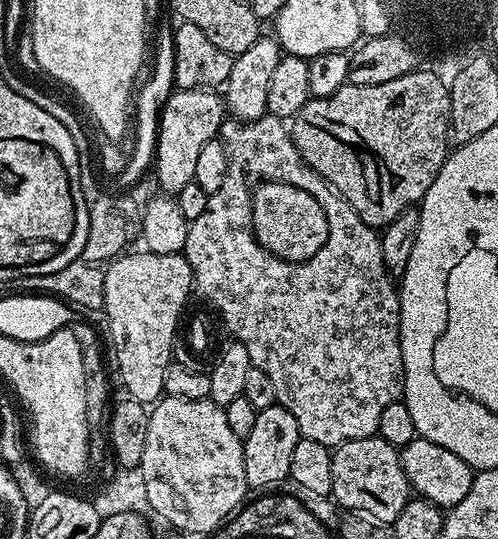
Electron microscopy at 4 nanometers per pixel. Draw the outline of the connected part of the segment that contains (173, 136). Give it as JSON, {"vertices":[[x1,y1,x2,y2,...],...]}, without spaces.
{"vertices":[[175,89,159,117,153,172,164,194,177,195,181,187,196,180,203,148,220,136,225,120,224,98,211,89]]}

